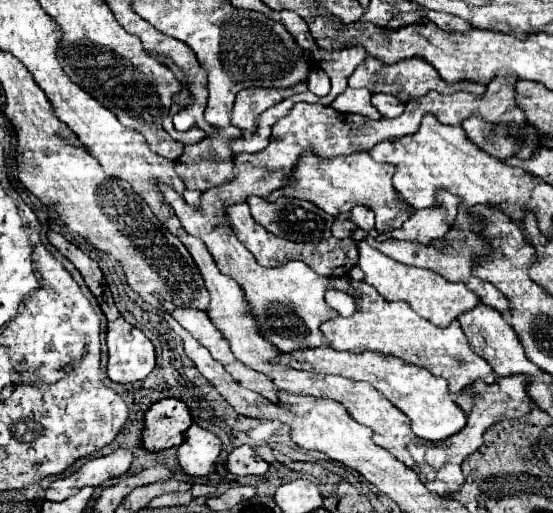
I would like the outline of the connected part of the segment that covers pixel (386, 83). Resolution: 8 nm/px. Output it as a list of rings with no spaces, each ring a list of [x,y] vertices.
[[[368,54],[364,62],[356,68],[356,72],[350,76],[348,86],[350,88],[368,88],[372,94],[376,94],[378,90],[380,92],[394,92],[394,96],[398,100],[402,100],[402,102],[424,96],[430,90],[436,90],[440,94],[454,94],[454,92],[470,92],[474,96],[484,94],[484,84],[478,84],[478,82],[454,82],[454,84],[448,84],[448,82],[444,82],[440,78],[438,72],[436,72],[436,80],[430,80],[430,76],[432,76],[432,72],[430,72],[428,64],[404,64],[404,60],[395,64],[384,64]]]

